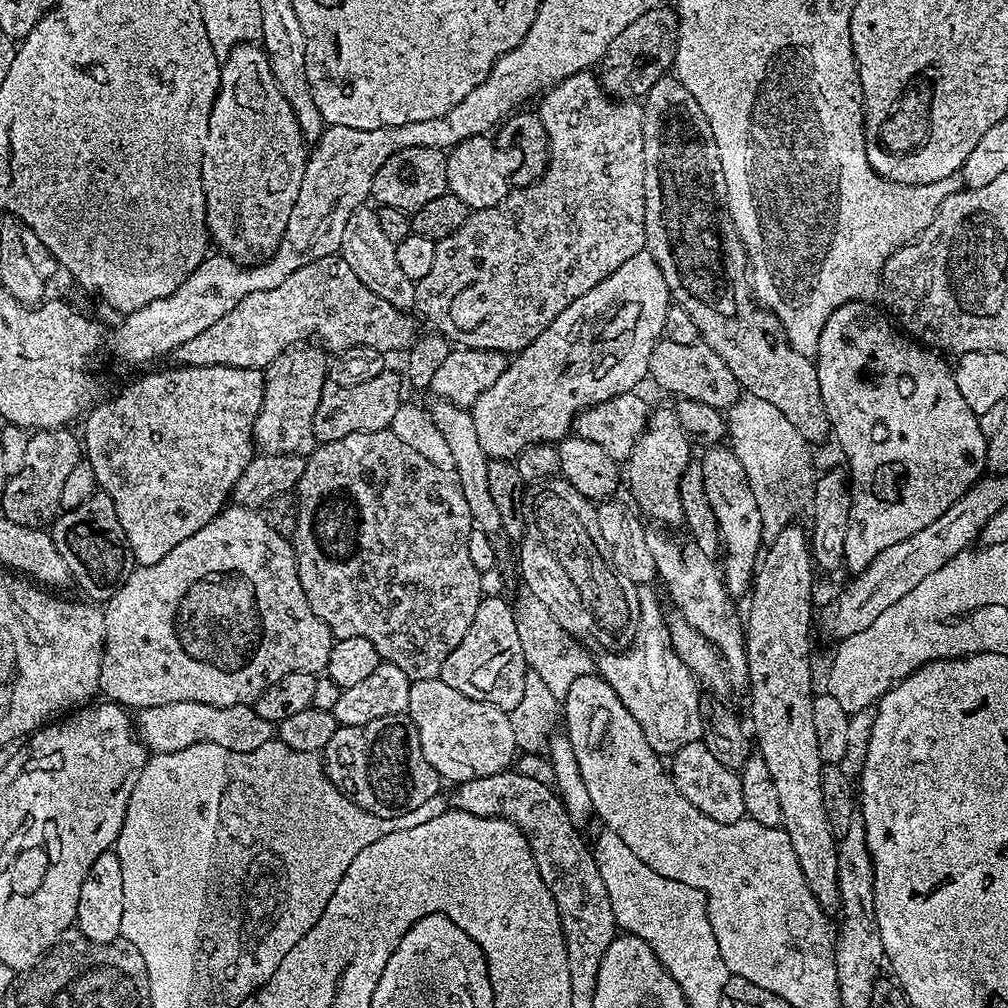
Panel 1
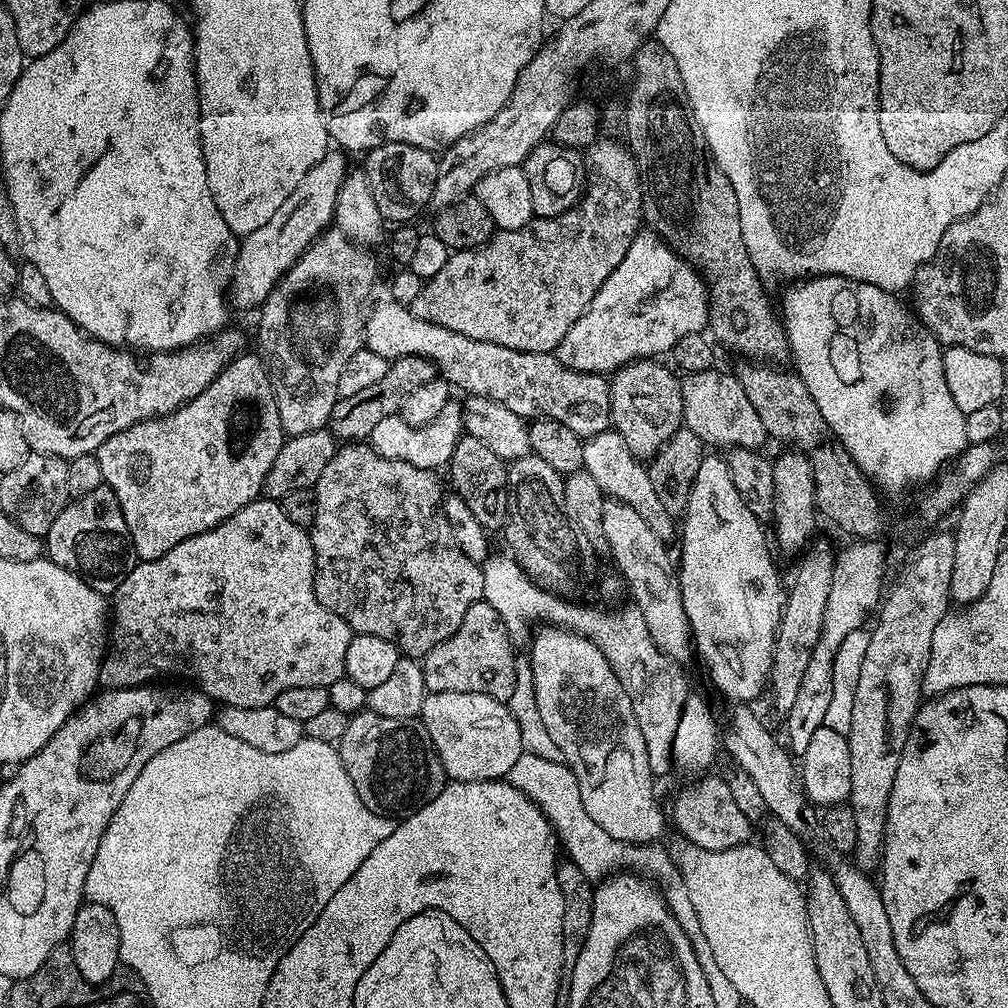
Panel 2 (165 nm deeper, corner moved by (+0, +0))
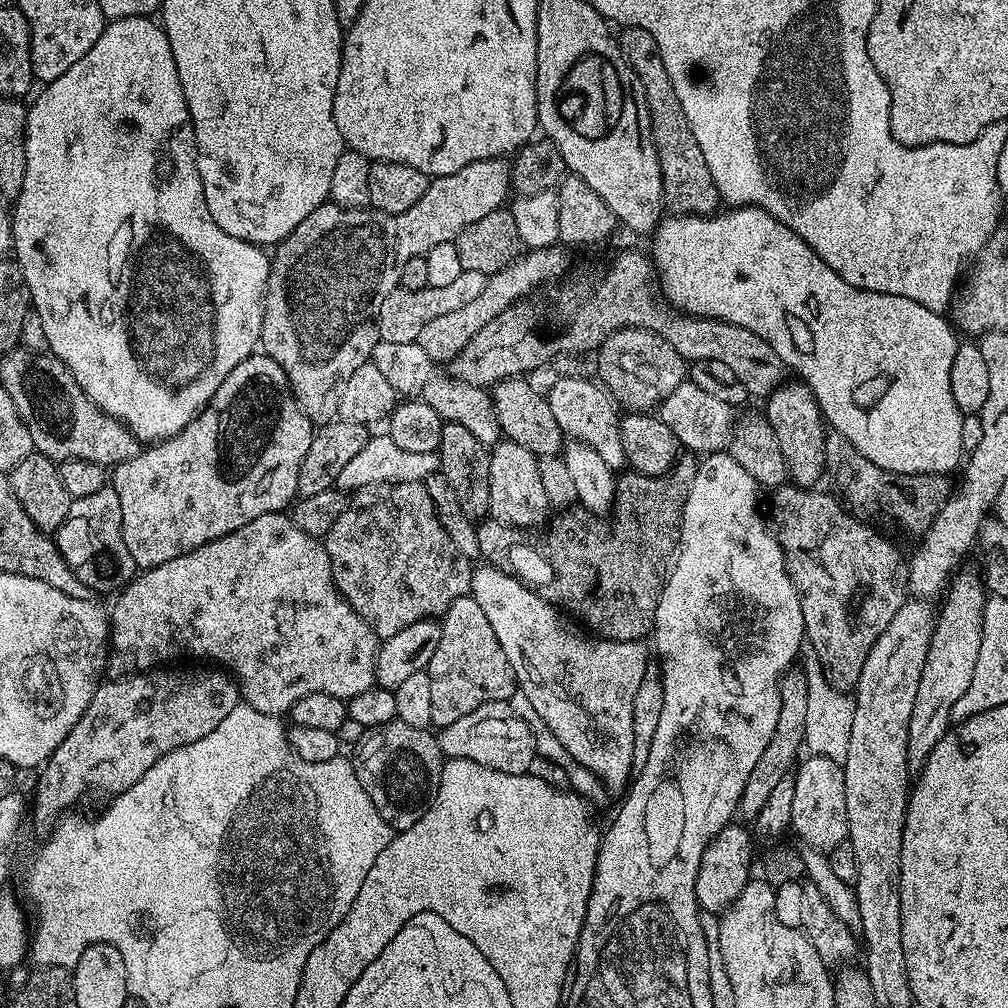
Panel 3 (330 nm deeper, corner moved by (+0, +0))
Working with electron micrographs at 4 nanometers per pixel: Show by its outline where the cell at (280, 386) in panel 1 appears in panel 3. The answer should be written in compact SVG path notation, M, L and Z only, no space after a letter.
M504 158L475 160L454 174L435 177L429 183L426 194L422 194L422 198L418 198L418 202L402 214L386 214L371 207L340 208L337 204L325 202L306 214L291 234L275 245L264 291L260 344L263 355L274 358L274 362L282 366L291 399L313 422L326 424L337 415L338 402L346 382L350 382L350 374L354 374L358 366L371 361L378 339L376 315L385 298L397 291L405 262L412 256L427 256L428 251L439 244L453 243L466 226L505 207L509 196L509 161Z

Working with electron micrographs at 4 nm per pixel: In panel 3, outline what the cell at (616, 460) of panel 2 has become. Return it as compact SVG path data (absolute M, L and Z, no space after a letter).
M564 376L561 380L554 381L552 389L547 389L546 392L550 411L558 421L560 429L571 439L586 442L590 450L595 450L602 457L606 466L620 470L626 464L620 433L622 416L621 413L616 413L618 405L608 389L597 383L595 379L592 380L583 380L580 376Z

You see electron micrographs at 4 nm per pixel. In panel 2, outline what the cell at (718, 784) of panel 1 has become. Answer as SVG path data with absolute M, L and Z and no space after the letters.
M704 774L699 777L700 784L692 784L676 800L676 809L670 812L670 816L676 819L680 832L687 843L698 846L702 850L721 852L737 848L740 844L749 843L753 839L753 821L738 810L734 803L734 794L730 794L727 779Z

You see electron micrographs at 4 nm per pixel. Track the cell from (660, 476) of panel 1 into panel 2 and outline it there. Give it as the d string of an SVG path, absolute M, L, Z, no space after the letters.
M656 358L634 360L621 368L610 380L611 427L622 434L622 438L626 438L626 446L630 446L632 453L643 462L660 451L661 446L682 427L684 418L681 377L667 363L664 365L659 364L660 362Z

